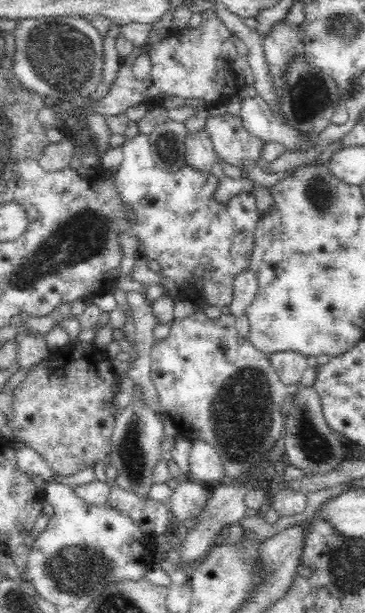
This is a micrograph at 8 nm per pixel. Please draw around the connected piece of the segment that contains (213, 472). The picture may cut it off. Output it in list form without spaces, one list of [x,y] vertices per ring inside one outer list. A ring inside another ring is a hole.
[[[193,440],[190,448],[190,475],[187,480],[209,487],[222,482],[224,468],[219,453],[204,440]]]

